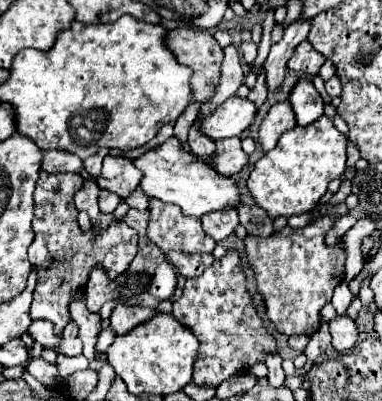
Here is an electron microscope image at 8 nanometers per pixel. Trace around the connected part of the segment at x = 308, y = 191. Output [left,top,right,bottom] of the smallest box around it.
[247,115,347,219]

